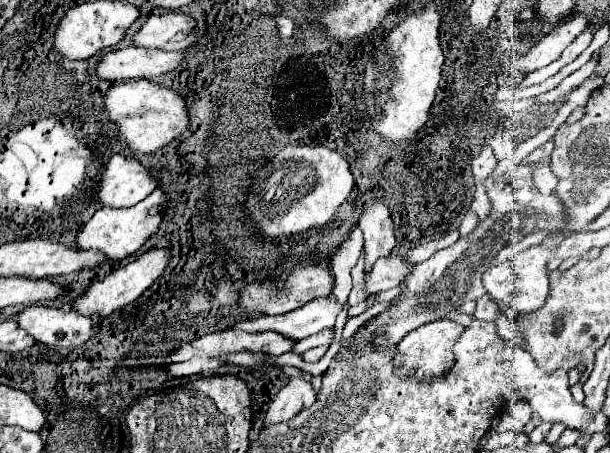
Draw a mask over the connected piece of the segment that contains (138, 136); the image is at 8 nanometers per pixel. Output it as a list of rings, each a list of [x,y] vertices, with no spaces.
[[[147,80],[115,82],[103,94],[103,106],[107,118],[117,126],[117,138],[125,146],[125,154],[139,156],[163,148],[173,138],[177,138],[189,124],[185,110],[185,100],[167,88],[161,88]]]

